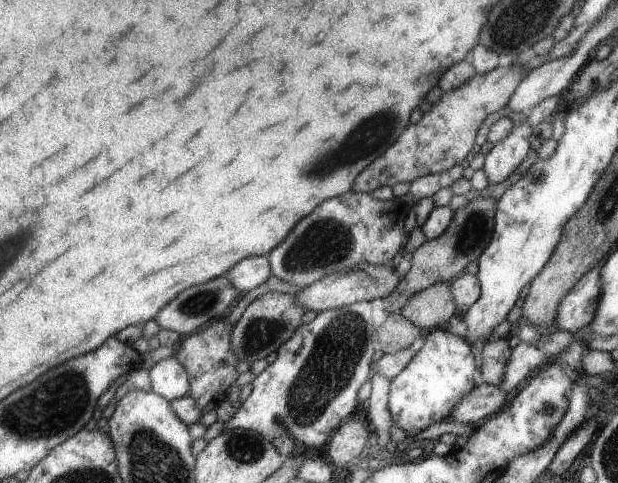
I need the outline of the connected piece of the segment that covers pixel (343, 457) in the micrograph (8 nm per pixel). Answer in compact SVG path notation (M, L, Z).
M352 421L343 423L335 434L332 435L331 441L328 442L328 459L334 465L346 465L350 459L359 457L362 453L362 447L366 443L366 425L364 421Z

